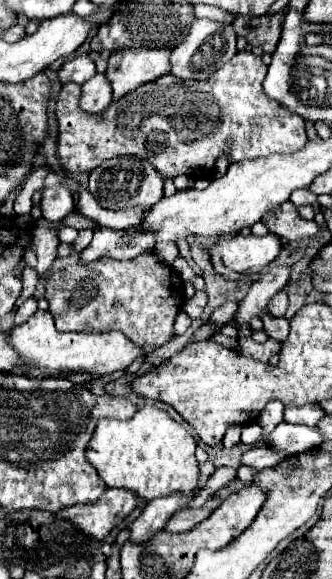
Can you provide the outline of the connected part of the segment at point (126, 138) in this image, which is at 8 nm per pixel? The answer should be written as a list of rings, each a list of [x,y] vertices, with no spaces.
[[[237,52],[229,64],[221,66],[209,80],[205,82],[183,82],[175,76],[161,76],[157,82],[149,82],[137,88],[133,94],[123,96],[121,100],[113,102],[101,116],[85,116],[77,110],[77,98],[81,96],[79,84],[65,84],[59,92],[55,114],[59,122],[59,136],[57,136],[57,158],[59,166],[71,174],[91,174],[103,160],[117,158],[117,156],[137,156],[141,160],[149,160],[163,180],[175,178],[179,174],[193,178],[205,178],[213,172],[215,160],[225,150],[225,144],[231,142],[229,150],[233,160],[253,160],[263,158],[269,154],[293,154],[307,144],[305,134],[305,120],[297,116],[289,116],[285,108],[273,104],[265,98],[263,80],[267,74],[267,66],[263,60],[251,52]]]

